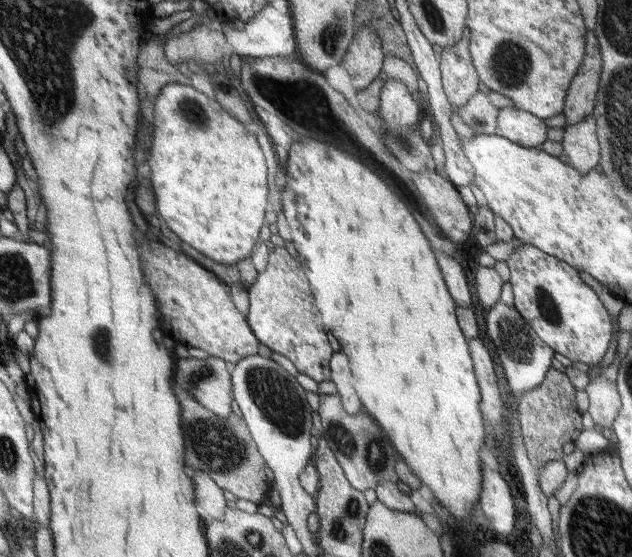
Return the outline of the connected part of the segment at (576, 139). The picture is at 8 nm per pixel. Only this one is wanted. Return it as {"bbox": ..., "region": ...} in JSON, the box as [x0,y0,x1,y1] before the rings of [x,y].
{"bbox":[560,115,600,175],"region":[[[585,115],[577,124],[564,126],[565,132],[560,141],[568,164],[581,175],[585,175],[600,162],[600,143],[596,135],[596,120]]]}

